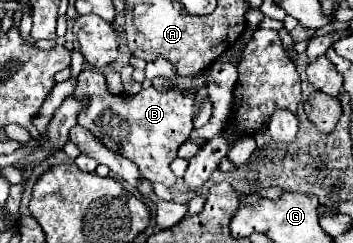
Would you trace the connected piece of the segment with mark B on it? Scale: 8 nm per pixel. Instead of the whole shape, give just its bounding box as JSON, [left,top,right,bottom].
[71,67,197,187]

